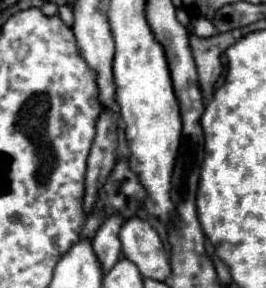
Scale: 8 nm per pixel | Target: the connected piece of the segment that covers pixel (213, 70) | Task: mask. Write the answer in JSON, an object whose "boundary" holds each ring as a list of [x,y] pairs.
{"boundary":[[[241,30],[221,32],[211,38],[197,38],[191,34],[191,50],[195,56],[195,64],[197,64],[199,84],[207,100],[213,96],[213,86],[223,72],[223,62],[221,62],[223,52],[235,42],[239,42],[241,38],[243,38]]]}

